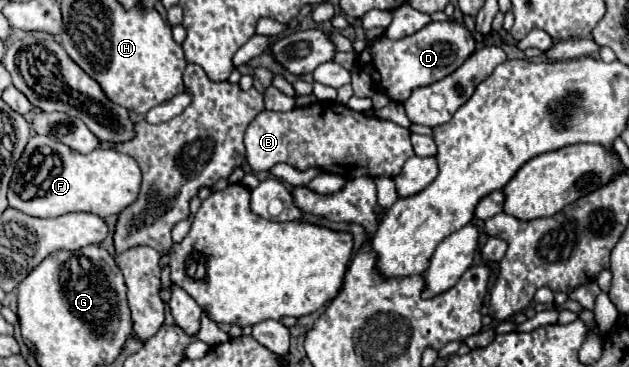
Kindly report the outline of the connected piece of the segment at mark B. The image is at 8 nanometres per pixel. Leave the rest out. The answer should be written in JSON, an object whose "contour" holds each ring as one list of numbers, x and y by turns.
{"contour":[[318,101,288,113,262,111,250,123,244,143,246,161,254,173,268,171,276,163,288,163,298,169,314,165,344,179,354,179,360,175,396,177,404,161,414,155,408,129,392,121,352,111,346,105,332,101]]}

